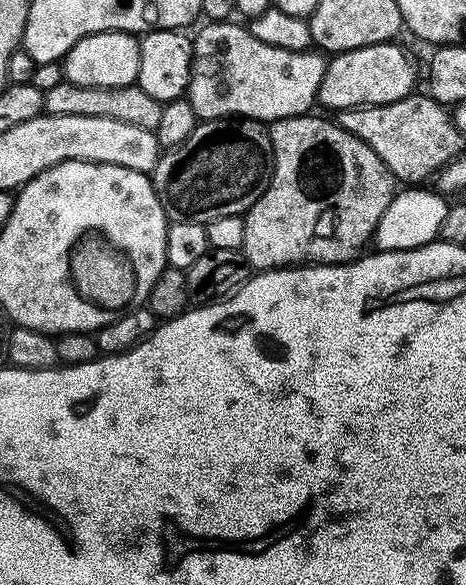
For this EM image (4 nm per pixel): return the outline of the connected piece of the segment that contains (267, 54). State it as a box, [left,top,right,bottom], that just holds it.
[185,20,328,123]

